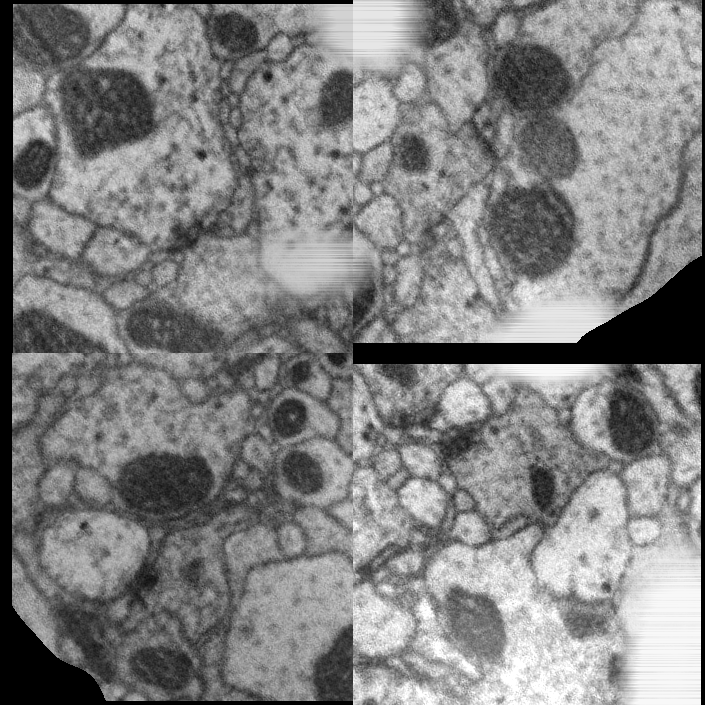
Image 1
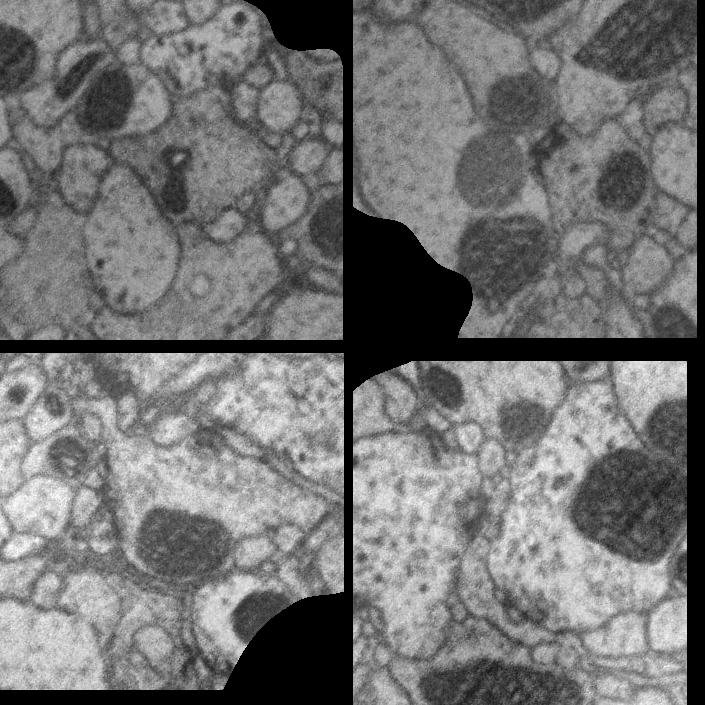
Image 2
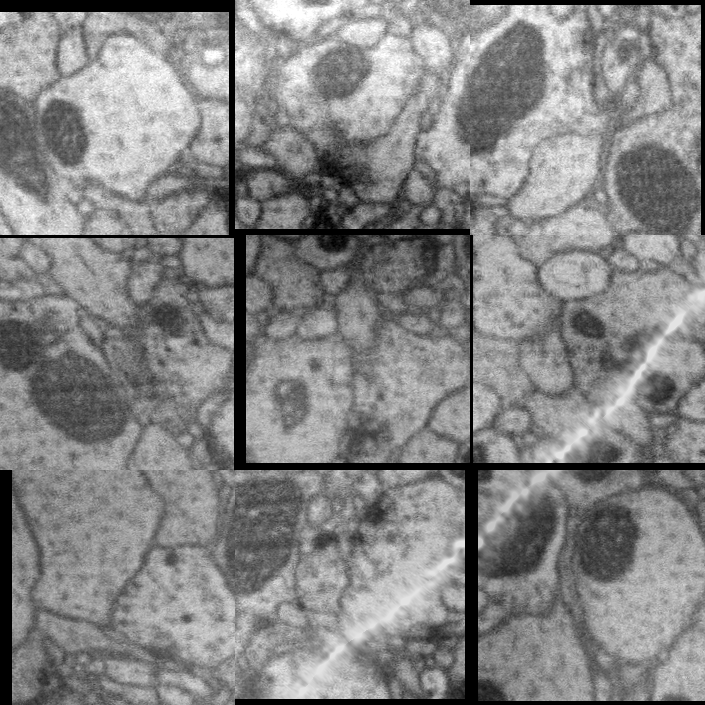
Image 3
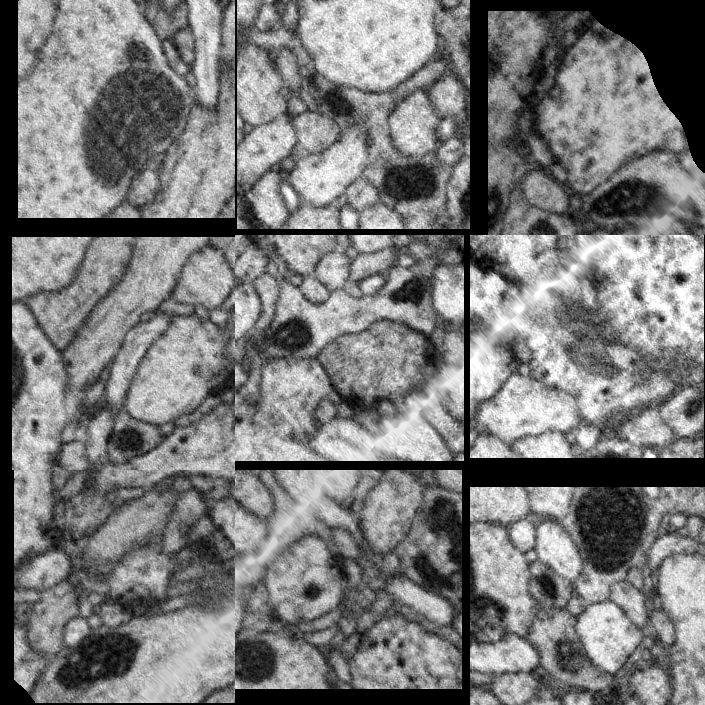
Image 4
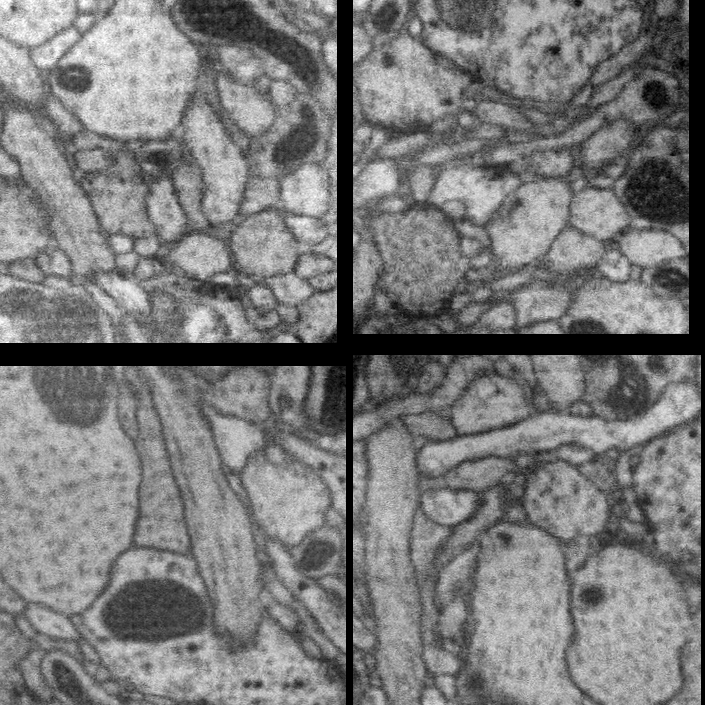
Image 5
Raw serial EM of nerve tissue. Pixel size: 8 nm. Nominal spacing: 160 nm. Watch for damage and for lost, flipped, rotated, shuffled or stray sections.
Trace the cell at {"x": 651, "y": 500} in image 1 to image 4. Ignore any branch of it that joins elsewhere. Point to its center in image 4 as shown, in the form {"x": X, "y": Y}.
{"x": 491, "y": 495}

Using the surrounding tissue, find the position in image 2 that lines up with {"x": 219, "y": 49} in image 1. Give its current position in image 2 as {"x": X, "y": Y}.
{"x": 528, "y": 430}

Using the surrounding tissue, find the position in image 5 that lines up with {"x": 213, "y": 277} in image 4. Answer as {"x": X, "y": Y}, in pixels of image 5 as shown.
{"x": 239, "y": 380}

